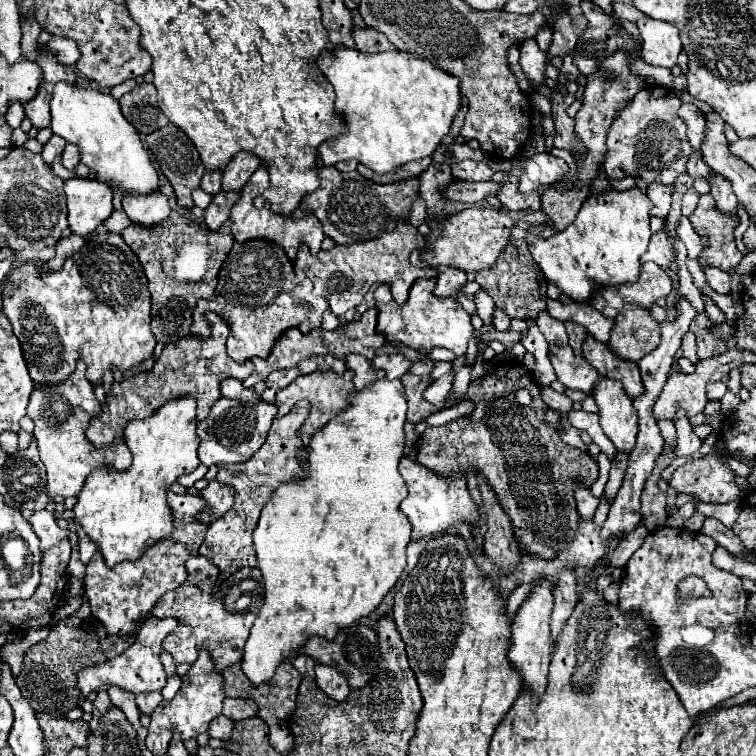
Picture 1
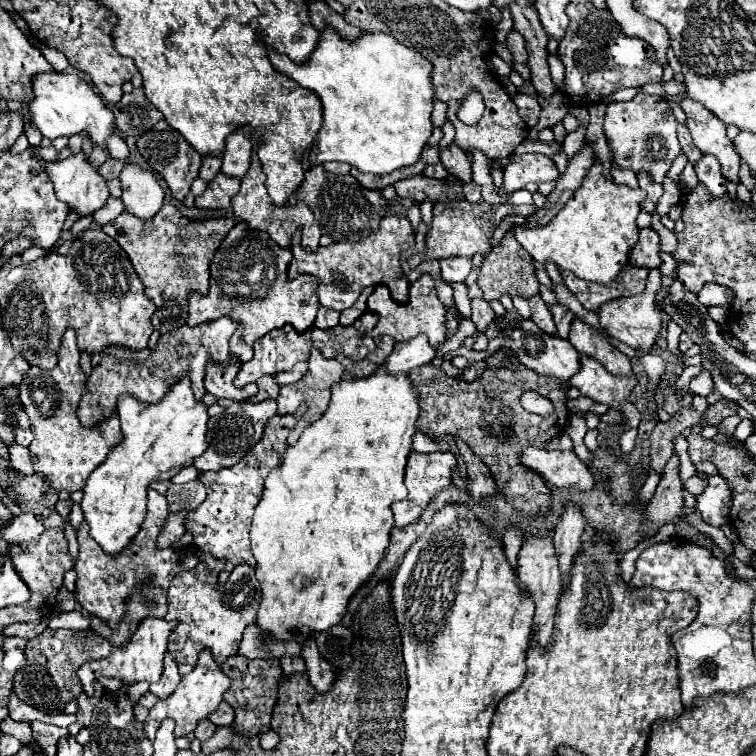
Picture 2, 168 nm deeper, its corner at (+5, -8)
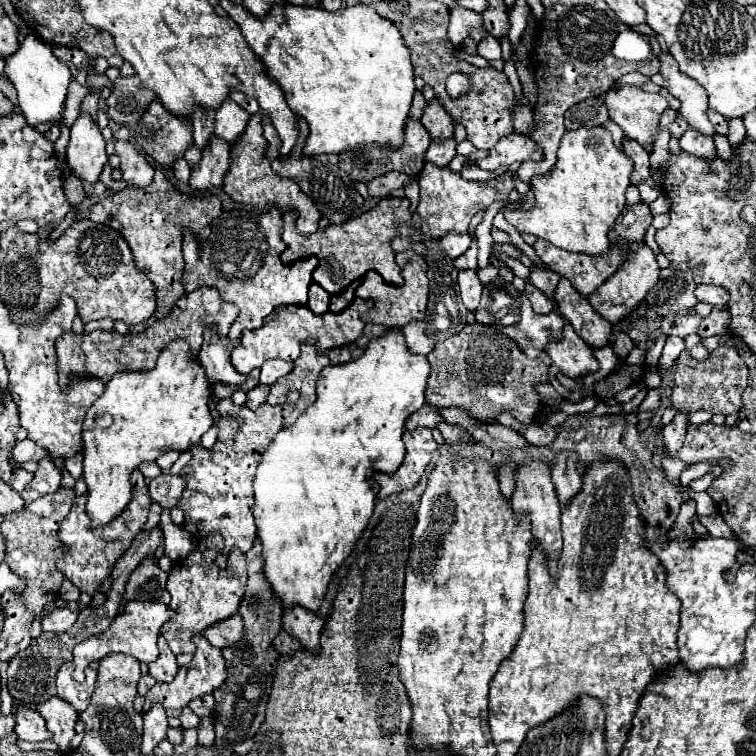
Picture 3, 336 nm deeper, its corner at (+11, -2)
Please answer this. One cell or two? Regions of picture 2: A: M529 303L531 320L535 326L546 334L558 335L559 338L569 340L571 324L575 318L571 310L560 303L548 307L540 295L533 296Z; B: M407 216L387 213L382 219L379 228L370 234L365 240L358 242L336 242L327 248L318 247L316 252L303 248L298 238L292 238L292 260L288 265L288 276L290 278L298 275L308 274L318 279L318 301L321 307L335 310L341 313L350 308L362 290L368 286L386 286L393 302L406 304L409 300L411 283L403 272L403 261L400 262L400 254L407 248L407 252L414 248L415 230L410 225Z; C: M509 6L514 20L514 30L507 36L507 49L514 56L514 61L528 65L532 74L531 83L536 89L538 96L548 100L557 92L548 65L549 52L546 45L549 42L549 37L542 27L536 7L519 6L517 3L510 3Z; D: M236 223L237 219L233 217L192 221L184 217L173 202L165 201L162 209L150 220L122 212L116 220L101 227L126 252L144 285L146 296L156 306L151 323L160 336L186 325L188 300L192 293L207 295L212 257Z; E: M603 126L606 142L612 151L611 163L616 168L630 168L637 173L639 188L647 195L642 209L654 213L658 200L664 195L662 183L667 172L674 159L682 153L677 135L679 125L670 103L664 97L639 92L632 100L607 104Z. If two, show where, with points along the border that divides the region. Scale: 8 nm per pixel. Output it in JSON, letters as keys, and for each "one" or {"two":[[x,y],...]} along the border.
{"A":{"two":[[549,307],[553,321],[557,334]]},"B":"one","C":{"two":[[514,29],[525,41],[525,50],[528,57],[527,63]]},"D":"one","E":{"two":[[636,172],[640,170],[645,171],[661,183]]}}

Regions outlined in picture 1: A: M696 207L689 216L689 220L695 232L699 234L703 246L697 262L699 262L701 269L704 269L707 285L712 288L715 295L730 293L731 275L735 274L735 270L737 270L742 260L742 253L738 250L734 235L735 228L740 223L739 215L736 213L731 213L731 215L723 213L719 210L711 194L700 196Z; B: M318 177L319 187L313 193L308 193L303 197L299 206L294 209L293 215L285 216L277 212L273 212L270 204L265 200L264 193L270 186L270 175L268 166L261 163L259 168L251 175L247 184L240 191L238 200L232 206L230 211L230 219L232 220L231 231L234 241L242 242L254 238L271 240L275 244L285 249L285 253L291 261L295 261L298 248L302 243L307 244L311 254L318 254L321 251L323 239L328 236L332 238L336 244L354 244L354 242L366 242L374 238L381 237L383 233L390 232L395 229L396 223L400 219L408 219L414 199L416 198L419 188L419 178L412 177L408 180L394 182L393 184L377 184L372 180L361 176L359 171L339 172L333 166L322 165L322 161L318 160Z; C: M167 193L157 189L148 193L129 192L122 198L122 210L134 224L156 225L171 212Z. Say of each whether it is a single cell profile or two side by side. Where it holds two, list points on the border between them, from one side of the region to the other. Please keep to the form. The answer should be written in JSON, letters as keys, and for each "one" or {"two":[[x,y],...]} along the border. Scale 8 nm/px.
{"A":{"two":[[703,268],[708,266],[718,267],[730,275]]},"B":{"two":[[291,215],[301,217],[308,213],[312,214],[319,221],[326,235]]},"C":"one"}

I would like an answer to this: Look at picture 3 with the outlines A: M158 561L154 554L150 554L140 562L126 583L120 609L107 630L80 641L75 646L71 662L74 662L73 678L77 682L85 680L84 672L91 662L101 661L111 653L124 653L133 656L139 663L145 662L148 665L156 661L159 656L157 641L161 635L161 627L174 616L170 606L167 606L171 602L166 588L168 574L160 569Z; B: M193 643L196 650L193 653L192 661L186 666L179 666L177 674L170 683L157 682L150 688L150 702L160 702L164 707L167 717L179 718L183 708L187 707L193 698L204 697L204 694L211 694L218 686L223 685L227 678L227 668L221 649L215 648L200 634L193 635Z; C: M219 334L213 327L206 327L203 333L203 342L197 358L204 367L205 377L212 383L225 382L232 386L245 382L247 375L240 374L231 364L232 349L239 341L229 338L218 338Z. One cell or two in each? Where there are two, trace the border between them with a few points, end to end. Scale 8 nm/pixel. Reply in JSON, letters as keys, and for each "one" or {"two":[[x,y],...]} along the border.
{"A":{"two":[[166,605],[161,601],[152,601],[149,598],[133,598],[121,609]]},"B":"one","C":"one"}

